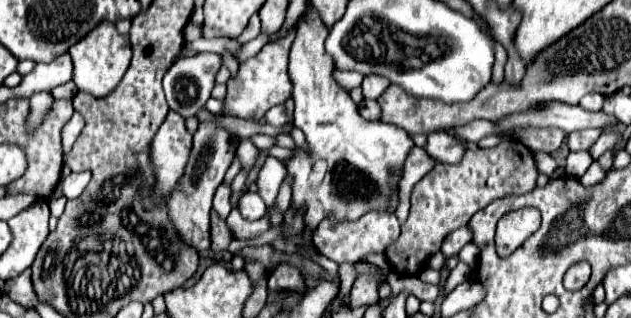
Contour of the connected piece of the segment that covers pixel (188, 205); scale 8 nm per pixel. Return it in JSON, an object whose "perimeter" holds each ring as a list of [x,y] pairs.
{"perimeter":[[[199,123],[197,133],[193,135],[193,151],[185,169],[185,177],[179,189],[167,201],[169,221],[173,223],[175,231],[179,233],[181,241],[197,251],[209,249],[209,213],[211,213],[211,199],[215,189],[223,183],[225,171],[229,169],[235,155],[235,143],[231,143],[231,133],[215,123]]]}

